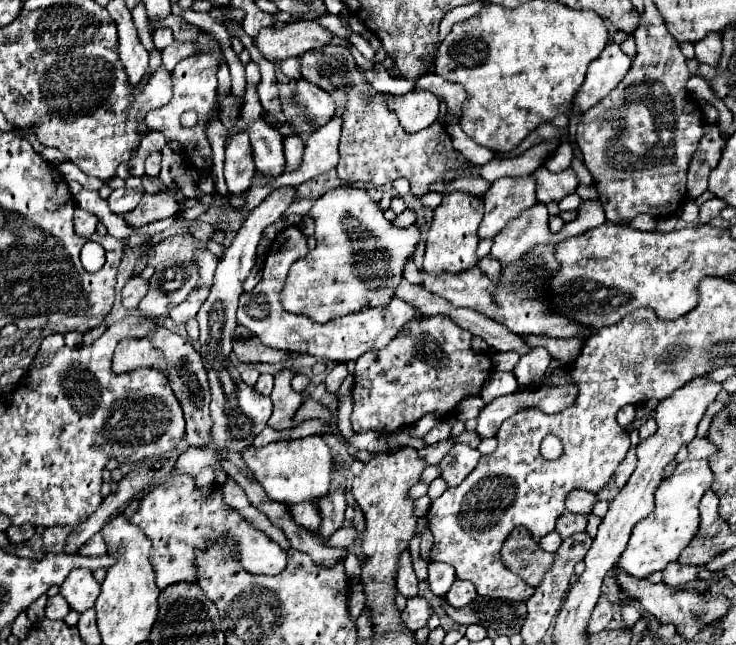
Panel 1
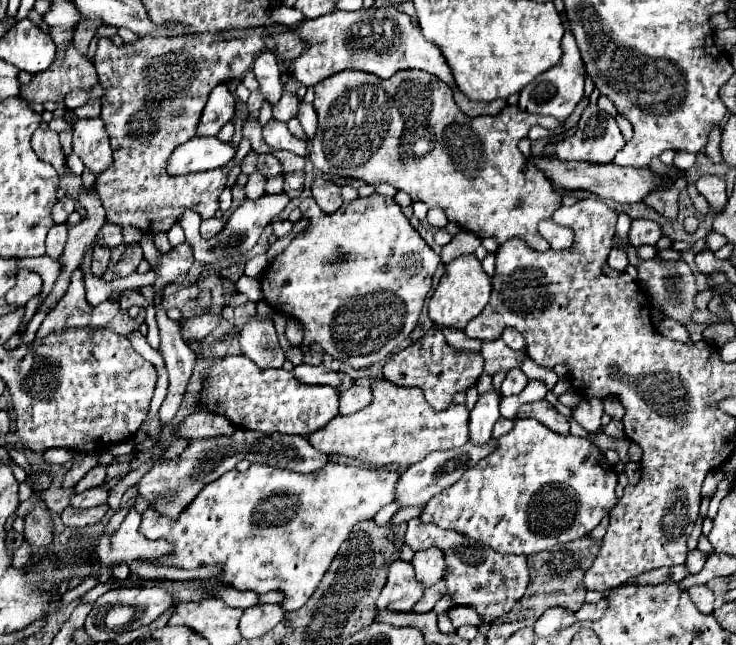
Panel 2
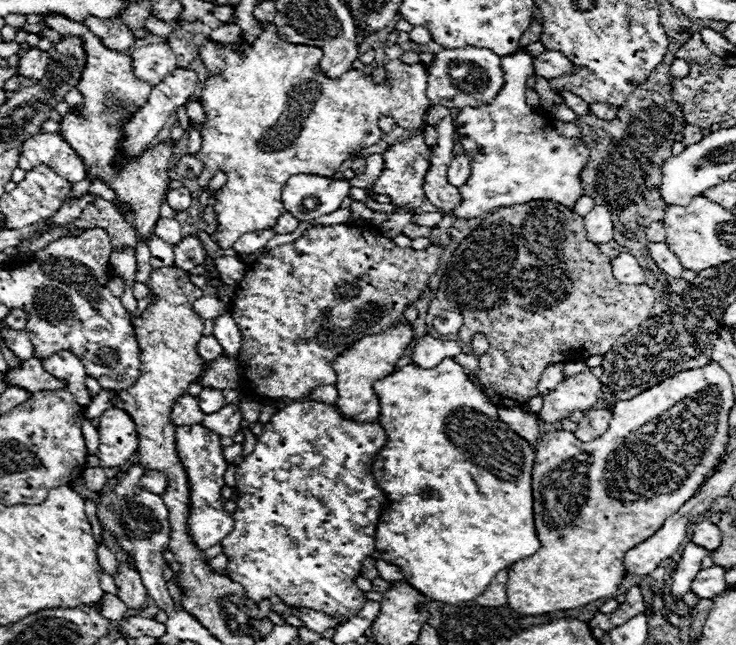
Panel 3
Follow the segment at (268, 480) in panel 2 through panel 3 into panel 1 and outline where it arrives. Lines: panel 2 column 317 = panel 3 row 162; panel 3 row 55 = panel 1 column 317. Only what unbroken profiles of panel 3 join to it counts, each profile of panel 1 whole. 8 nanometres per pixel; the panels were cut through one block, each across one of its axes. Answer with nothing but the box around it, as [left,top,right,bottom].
[290,502,320,530]

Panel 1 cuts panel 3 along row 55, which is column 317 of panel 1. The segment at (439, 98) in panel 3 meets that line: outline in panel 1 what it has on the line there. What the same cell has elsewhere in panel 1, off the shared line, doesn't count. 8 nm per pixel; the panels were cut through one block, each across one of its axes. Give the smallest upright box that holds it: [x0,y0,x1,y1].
[240,436,332,506]

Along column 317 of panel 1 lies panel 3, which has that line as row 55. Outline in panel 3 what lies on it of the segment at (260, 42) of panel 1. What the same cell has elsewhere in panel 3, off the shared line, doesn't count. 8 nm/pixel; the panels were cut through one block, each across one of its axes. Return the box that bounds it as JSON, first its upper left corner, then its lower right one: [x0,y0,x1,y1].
[18,48,50,80]

